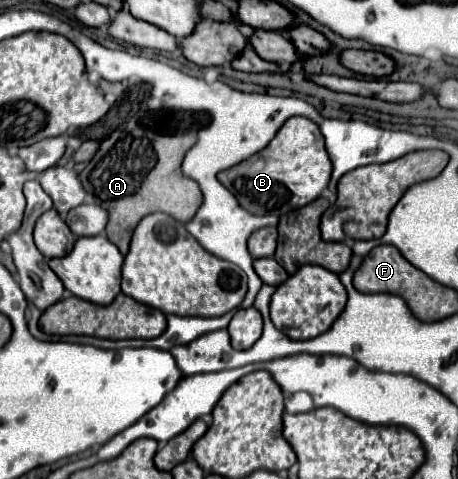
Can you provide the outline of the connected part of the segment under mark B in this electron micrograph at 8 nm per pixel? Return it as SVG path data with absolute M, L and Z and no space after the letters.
M291 117L263 151L221 171L217 177L249 213L281 217L321 195L331 179L331 159L319 127L307 117Z

